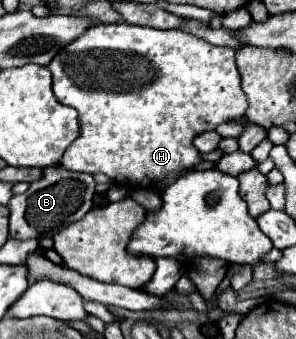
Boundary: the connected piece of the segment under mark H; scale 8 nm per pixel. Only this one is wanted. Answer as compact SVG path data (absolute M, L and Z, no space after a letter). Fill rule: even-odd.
M123 22L123 24L99 24L99 26L93 26L89 32L85 32L81 38L77 38L75 42L71 42L69 46L65 46L51 60L49 70L53 74L55 98L61 104L67 104L67 106L71 106L79 112L79 138L63 154L61 166L65 170L75 170L75 172L89 172L89 174L103 172L109 178L113 178L115 184L129 186L129 188L151 188L151 186L157 186L157 184L163 184L165 188L171 186L181 174L187 174L193 166L197 166L203 160L201 152L193 146L193 138L203 134L203 132L215 130L223 122L245 116L245 110L249 106L249 102L245 98L245 92L241 90L241 78L239 78L239 70L235 66L235 50L225 48L225 46L213 46L213 44L209 44L205 40L199 40L197 36L193 36L189 32L183 32L183 30L141 28L141 26L133 26L133 24L127 24L127 22Z

